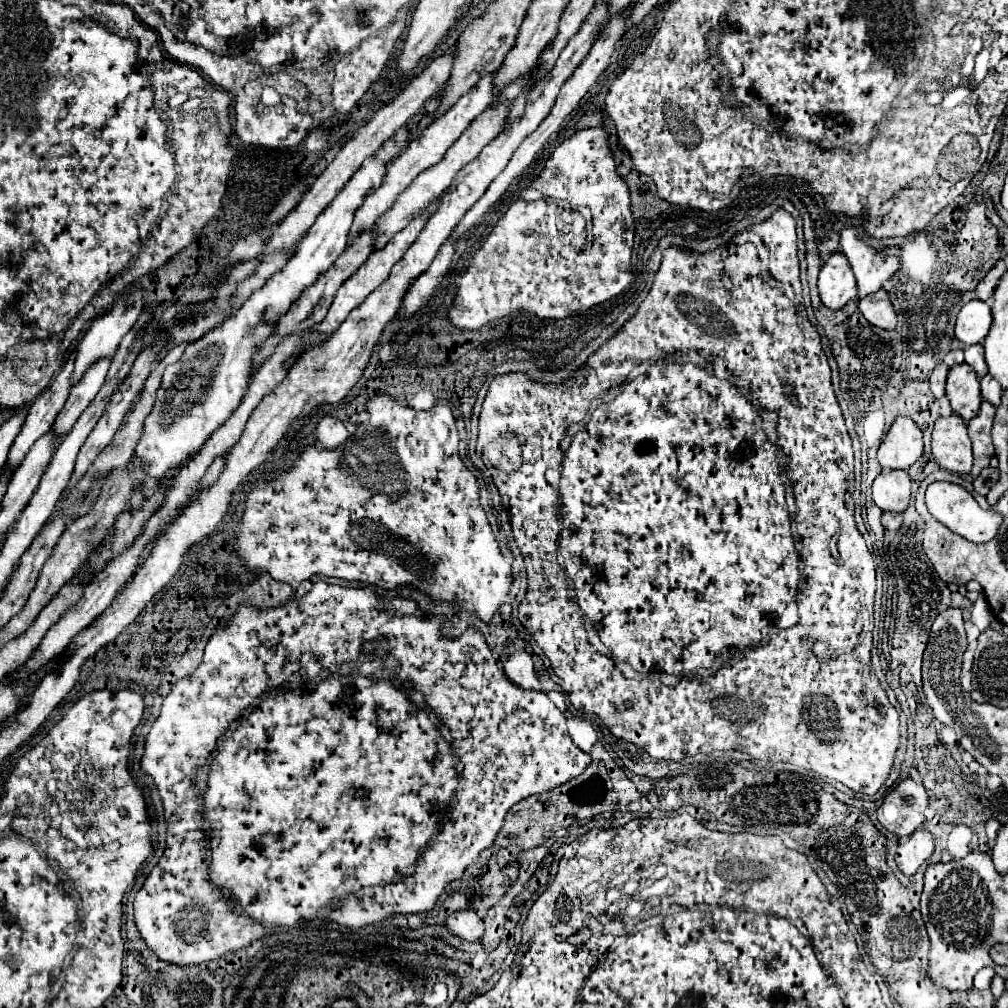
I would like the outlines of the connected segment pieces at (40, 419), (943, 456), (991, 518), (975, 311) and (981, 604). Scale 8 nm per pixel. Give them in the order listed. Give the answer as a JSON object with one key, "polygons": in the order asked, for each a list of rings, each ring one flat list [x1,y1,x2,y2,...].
{"polygons":[[[77,349,71,351,67,363,63,365,63,369,57,373,57,377,53,379,53,383,49,385,49,389,45,389,45,393,41,393,41,397,37,397,31,405,29,405,29,415,27,421,21,429,21,433,17,435,7,463,11,465,11,469,17,469,17,465,23,461,25,453,33,447,33,443,45,435,45,431,51,429,57,413,63,409,67,397,69,397,69,385,71,385,71,375,73,375,73,365,77,359]],[[949,415,939,417,933,427,933,459,935,463,951,473,967,475,973,467,971,439,967,425,961,417]],[[931,483,929,489,927,489,927,495,925,495,925,501,927,501,927,509,929,513,939,519,941,523,945,523,949,529,953,529,955,533,959,533,961,537,973,541,973,543,987,543,991,541,1001,523,1003,523,1003,517,1001,513,993,511,993,509,981,509,979,503,971,497,971,493,967,489,963,489,961,485,955,485,955,483]],[[969,301,961,307,955,323,955,337,965,345,983,343,991,325,991,307,983,301]],[[979,595,979,599,975,601,973,611,971,611,971,621,977,625,979,631,985,631,989,627,989,623,993,621,993,611,991,611,985,595]]]}

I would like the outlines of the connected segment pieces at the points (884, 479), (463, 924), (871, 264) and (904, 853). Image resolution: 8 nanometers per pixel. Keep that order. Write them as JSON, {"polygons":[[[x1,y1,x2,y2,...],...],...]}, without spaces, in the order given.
{"polygons":[[[883,471,873,481,873,501,883,511,903,513,911,497,911,479,905,471]],[[457,911,453,913,449,919,447,919,447,927,463,937,463,939,469,939,469,941,477,941,483,937,485,933,485,925,483,925,483,919,475,913,475,911]],[[847,227,841,233,841,251,857,277,859,297,867,297,879,291,883,283,899,269,897,257,887,257,885,253,877,253,865,245,853,227]],[[919,829,917,833,913,833,913,837,899,841,895,861,901,873,911,877,931,855,933,855,933,835,925,829]]]}

